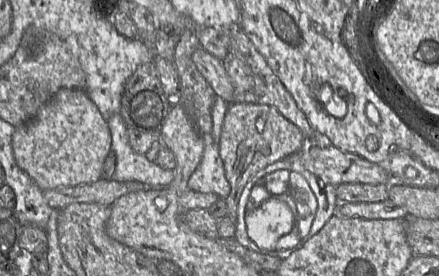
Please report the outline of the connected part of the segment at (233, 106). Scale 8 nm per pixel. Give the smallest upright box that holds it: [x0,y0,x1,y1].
[219,103,308,223]

